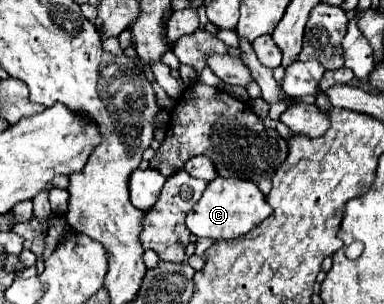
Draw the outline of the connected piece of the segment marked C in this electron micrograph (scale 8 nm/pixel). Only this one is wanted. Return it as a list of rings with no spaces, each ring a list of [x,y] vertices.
[[[217,177],[213,179],[199,203],[191,209],[187,215],[187,229],[197,237],[211,237],[211,239],[235,239],[239,235],[249,233],[253,227],[257,227],[265,217],[269,217],[273,209],[269,207],[265,195],[259,191],[259,187],[251,181],[243,179],[225,179]]]

